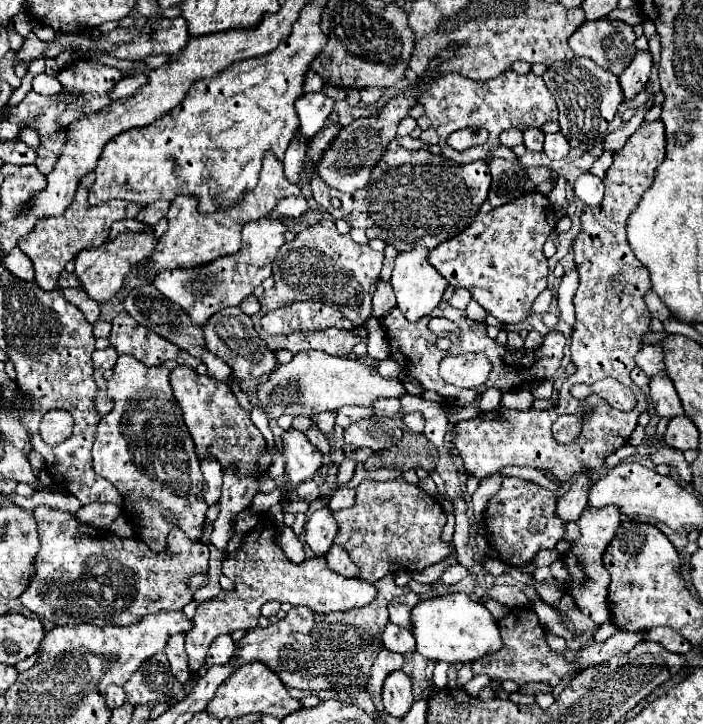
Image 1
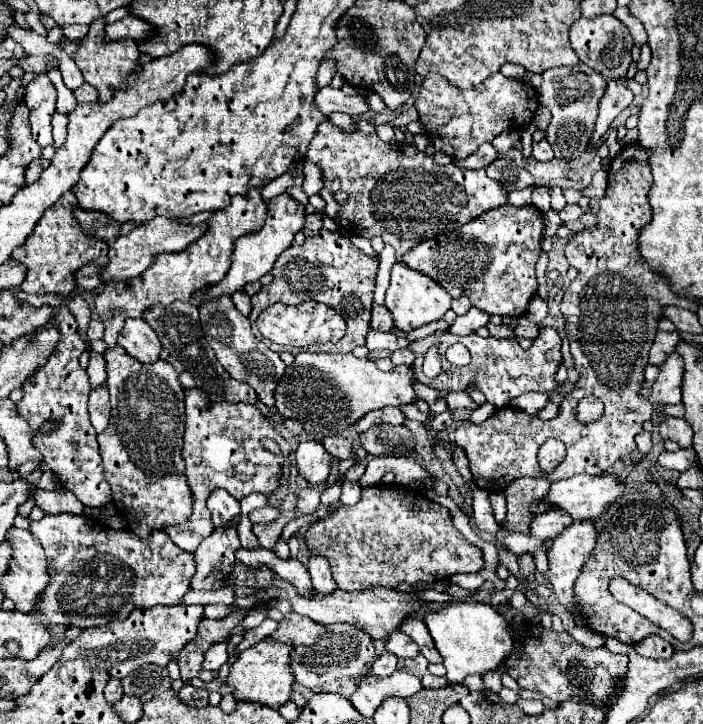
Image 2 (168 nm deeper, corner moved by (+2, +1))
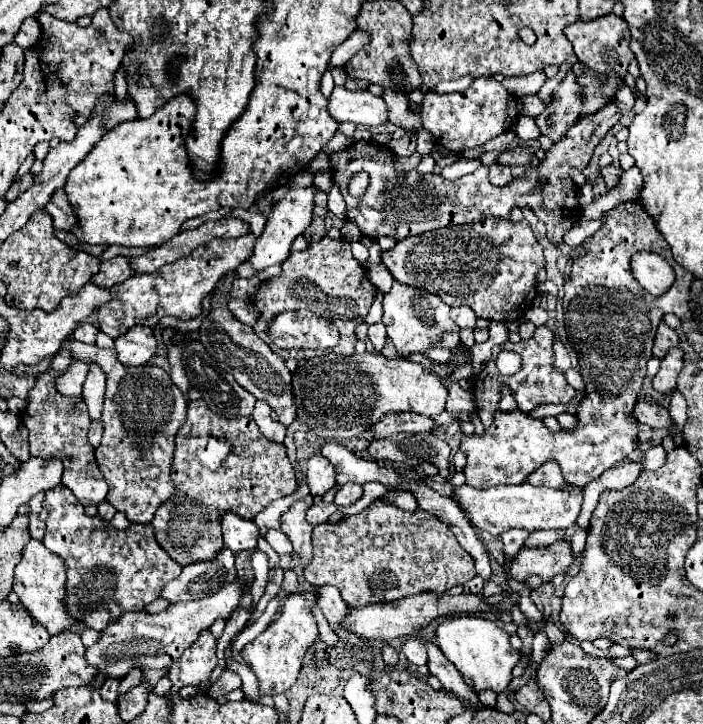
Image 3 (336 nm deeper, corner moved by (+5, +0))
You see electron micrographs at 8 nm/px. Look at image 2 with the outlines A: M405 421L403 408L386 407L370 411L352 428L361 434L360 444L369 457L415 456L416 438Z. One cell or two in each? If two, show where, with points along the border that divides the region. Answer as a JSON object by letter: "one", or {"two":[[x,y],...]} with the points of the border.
{"A":{"two":[[403,425],[373,425],[360,433]]}}

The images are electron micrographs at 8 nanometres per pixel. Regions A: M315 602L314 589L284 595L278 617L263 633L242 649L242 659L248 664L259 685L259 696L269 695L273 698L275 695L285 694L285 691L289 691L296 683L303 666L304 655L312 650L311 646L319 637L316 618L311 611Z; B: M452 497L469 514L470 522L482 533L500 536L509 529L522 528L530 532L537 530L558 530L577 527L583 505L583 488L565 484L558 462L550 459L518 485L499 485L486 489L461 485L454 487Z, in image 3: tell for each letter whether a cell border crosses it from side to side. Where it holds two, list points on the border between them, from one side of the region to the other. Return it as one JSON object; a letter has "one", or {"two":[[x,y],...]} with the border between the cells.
{"A":"one","B":{"two":[[524,482],[550,487],[565,485]]}}

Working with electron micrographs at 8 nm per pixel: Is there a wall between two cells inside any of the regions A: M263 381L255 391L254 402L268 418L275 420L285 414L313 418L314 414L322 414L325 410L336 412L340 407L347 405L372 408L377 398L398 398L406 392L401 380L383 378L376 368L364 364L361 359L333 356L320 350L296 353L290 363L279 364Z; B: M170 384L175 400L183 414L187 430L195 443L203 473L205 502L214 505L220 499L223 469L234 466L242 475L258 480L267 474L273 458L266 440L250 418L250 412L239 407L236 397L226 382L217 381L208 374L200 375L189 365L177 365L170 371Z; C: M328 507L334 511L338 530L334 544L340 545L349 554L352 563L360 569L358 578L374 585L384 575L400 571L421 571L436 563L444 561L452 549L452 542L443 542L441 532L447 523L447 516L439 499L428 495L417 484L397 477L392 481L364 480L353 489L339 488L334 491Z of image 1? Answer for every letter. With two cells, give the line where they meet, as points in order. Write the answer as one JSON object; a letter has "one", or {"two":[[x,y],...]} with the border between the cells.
{"A":"one","B":{"two":[[200,457],[211,456],[223,468]]},"C":{"two":[[355,490],[354,503],[334,512]]}}

